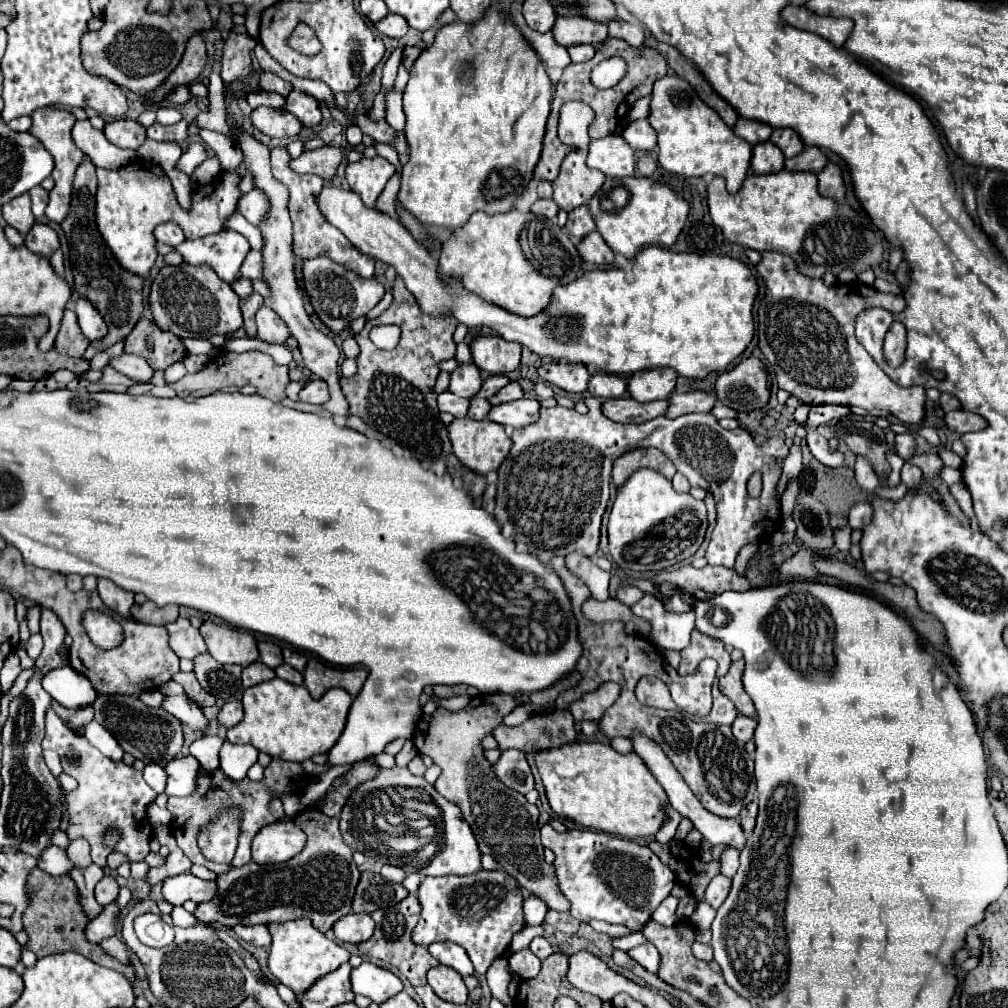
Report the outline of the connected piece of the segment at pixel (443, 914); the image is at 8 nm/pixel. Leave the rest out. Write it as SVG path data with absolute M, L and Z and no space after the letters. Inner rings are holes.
M477 871L473 875L465 875L465 877L425 877L421 881L419 887L419 901L421 901L421 917L419 923L413 929L413 943L421 945L421 947L429 947L431 943L437 941L453 941L459 943L469 959L473 959L473 967L475 973L485 975L485 971L489 969L491 961L497 959L499 955L503 955L509 949L511 937L523 929L525 919L523 919L523 897L521 897L521 889L519 883L507 873L507 871Z

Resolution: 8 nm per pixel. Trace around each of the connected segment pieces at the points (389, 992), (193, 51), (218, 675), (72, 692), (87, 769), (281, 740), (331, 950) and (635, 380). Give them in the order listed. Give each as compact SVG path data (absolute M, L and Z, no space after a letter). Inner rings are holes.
M363 961L351 971L351 983L357 995L365 995L379 1005L403 989L403 983L397 975L369 961Z
M193 33L193 35L189 37L189 41L187 41L183 59L181 59L181 63L177 65L177 69L169 75L169 79L167 79L167 81L155 91L155 95L151 95L149 99L161 101L175 85L187 85L187 83L191 83L197 75L201 75L205 63L207 63L205 43L203 43L203 39L201 39L199 33Z
M201 653L195 659L195 675L201 687L221 701L241 697L241 665L217 663L209 653Z
M59 667L49 671L43 677L43 689L63 707L69 709L81 709L87 705L93 705L95 691L85 679L85 675L73 671L73 667Z
M49 709L47 733L43 739L43 749L55 749L61 757L63 771L77 779L77 789L67 791L67 811L69 811L69 839L87 839L91 845L91 859L95 865L105 867L105 859L111 851L119 851L129 861L143 861L149 855L149 841L153 829L147 821L147 807L155 801L157 793L145 783L143 773L125 765L123 761L113 761L105 757L97 747L93 747L85 737L75 735L67 725ZM107 827L117 827L121 831L121 841L111 849L101 843L101 835Z
M279 677L249 687L243 693L245 717L227 729L229 743L251 743L259 751L283 761L305 761L317 753L327 753L345 727L353 697L345 689L329 689L321 699L311 699L305 685L293 685Z
M311 919L271 923L269 931L273 935L273 945L269 951L269 969L281 983L291 987L297 995L303 995L323 975L327 975L329 971L335 971L339 965L343 965L351 957L347 949L327 939L319 929L315 929Z
M667 367L637 371L629 379L629 393L639 403L663 401L675 389L675 383L677 383L677 371Z

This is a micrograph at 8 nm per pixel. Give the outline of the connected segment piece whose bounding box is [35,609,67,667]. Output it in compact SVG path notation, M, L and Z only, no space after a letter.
M45 609L45 611L41 613L41 635L43 635L45 645L43 645L41 657L37 659L35 665L37 665L37 667L43 667L43 665L47 663L47 657L53 655L51 667L55 667L55 659L57 659L55 655L57 655L57 649L63 645L63 639L65 639L65 635L67 635L67 631L65 631L61 619L59 619L53 611L49 611L49 609Z

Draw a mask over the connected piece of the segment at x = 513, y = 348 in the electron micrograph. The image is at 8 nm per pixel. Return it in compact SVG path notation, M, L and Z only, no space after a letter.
M481 333L471 343L473 363L489 375L505 375L519 367L521 345L509 343L499 335Z

